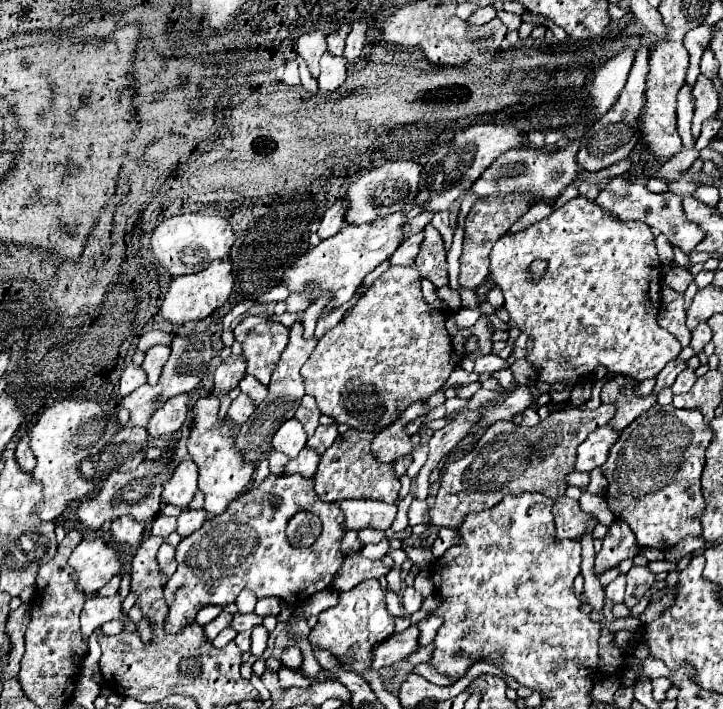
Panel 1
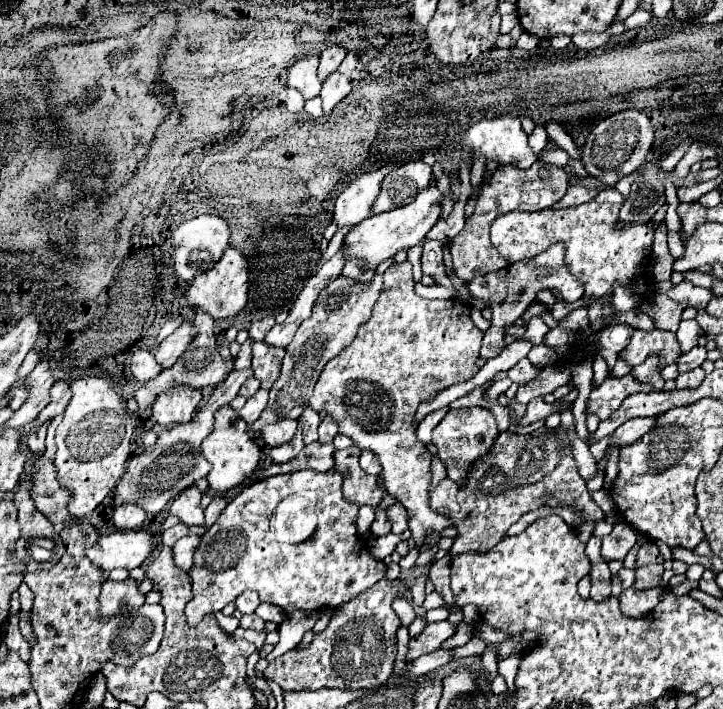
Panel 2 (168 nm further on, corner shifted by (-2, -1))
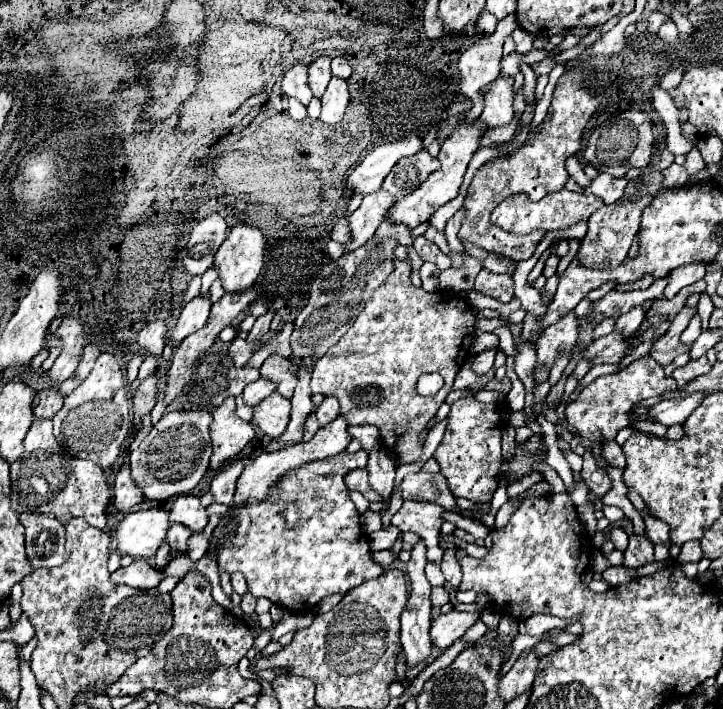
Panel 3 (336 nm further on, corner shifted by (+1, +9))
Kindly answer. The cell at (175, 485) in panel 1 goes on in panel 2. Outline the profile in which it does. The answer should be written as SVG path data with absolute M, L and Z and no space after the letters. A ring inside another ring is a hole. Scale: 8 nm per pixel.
M193 486L191 490L185 490L179 498L171 502L169 512L187 526L203 526L205 516L203 516L203 508L199 506L199 500L201 500L201 492Z

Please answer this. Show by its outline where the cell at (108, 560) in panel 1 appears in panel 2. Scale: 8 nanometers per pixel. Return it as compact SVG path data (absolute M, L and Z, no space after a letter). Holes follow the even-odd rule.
M127 530L101 536L97 546L87 550L87 558L103 572L113 568L133 570L153 552L153 534L147 530Z

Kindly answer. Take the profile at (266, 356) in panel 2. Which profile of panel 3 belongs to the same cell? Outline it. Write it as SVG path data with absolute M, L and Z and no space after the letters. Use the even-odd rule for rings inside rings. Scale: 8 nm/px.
M276 354L268 356L260 368L260 376L272 380L284 398L292 398L294 386L296 386L296 376L294 376L294 366L288 358L276 356Z

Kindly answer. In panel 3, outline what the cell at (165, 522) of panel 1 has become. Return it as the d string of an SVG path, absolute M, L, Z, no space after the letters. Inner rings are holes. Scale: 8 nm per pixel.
M172 524L168 528L168 544L174 550L186 550L186 540L192 532L188 532L188 528L184 528L182 524Z

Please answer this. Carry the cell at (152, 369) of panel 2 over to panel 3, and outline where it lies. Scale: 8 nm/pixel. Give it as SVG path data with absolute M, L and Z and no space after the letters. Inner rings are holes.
M162 320L150 322L138 332L138 350L144 356L160 356L166 344L166 324Z

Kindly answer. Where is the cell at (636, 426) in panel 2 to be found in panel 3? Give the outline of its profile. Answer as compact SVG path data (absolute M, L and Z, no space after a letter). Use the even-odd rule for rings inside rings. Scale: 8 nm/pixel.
M686 394L682 398L674 398L674 400L662 400L654 406L648 408L648 412L644 414L644 418L650 418L654 422L660 422L664 426L674 426L674 424L682 424L692 410L698 408L698 404L702 402L706 394Z

